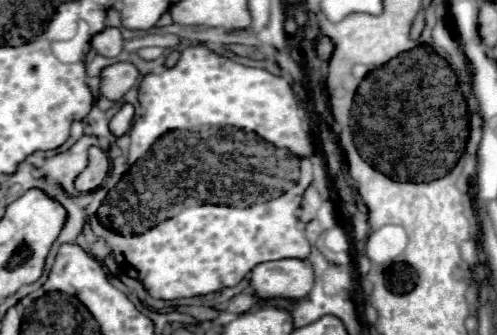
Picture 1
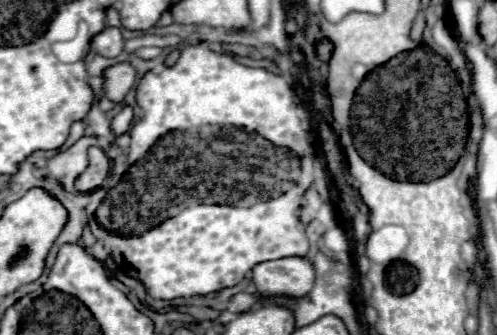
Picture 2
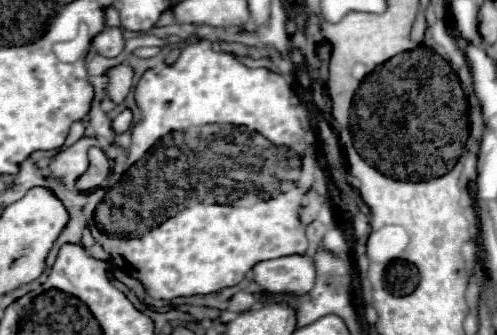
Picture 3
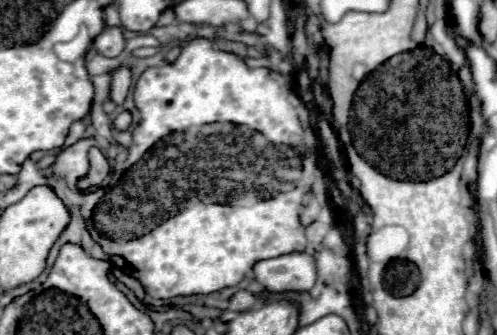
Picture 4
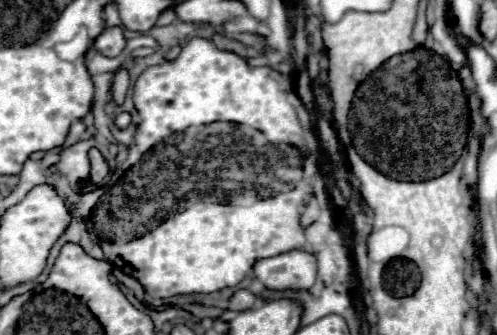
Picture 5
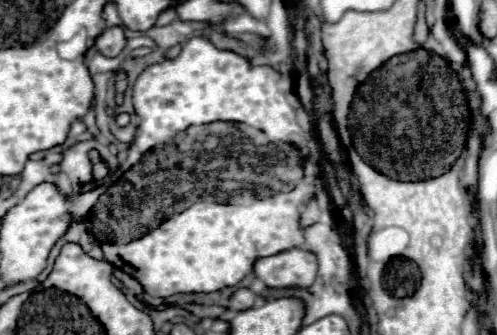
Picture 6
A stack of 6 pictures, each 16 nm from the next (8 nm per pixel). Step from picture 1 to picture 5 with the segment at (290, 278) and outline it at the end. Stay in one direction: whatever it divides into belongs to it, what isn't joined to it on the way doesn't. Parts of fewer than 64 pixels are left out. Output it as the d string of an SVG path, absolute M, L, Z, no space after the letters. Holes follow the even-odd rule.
M292 250L254 264L254 276L268 290L310 290L316 280L316 258L304 250Z

